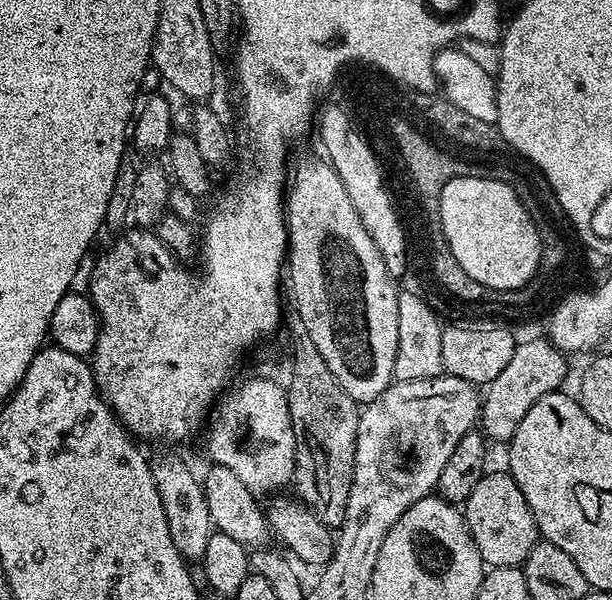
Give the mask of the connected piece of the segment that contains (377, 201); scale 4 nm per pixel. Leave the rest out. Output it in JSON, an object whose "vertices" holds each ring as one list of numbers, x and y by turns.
{"vertices":[[321,106,318,111,318,123,319,119,320,143,325,151,323,154,338,173,342,185,346,185,346,193,350,193,350,199,354,201,354,209,358,217,362,217,362,225,366,225,366,233,370,233,388,274,399,277,406,271,400,227,397,226,388,199,385,198,384,189,380,183,380,174,376,170,372,155,369,155,368,148,360,142,360,138,357,138,354,133,356,129,354,122,342,108]]}

